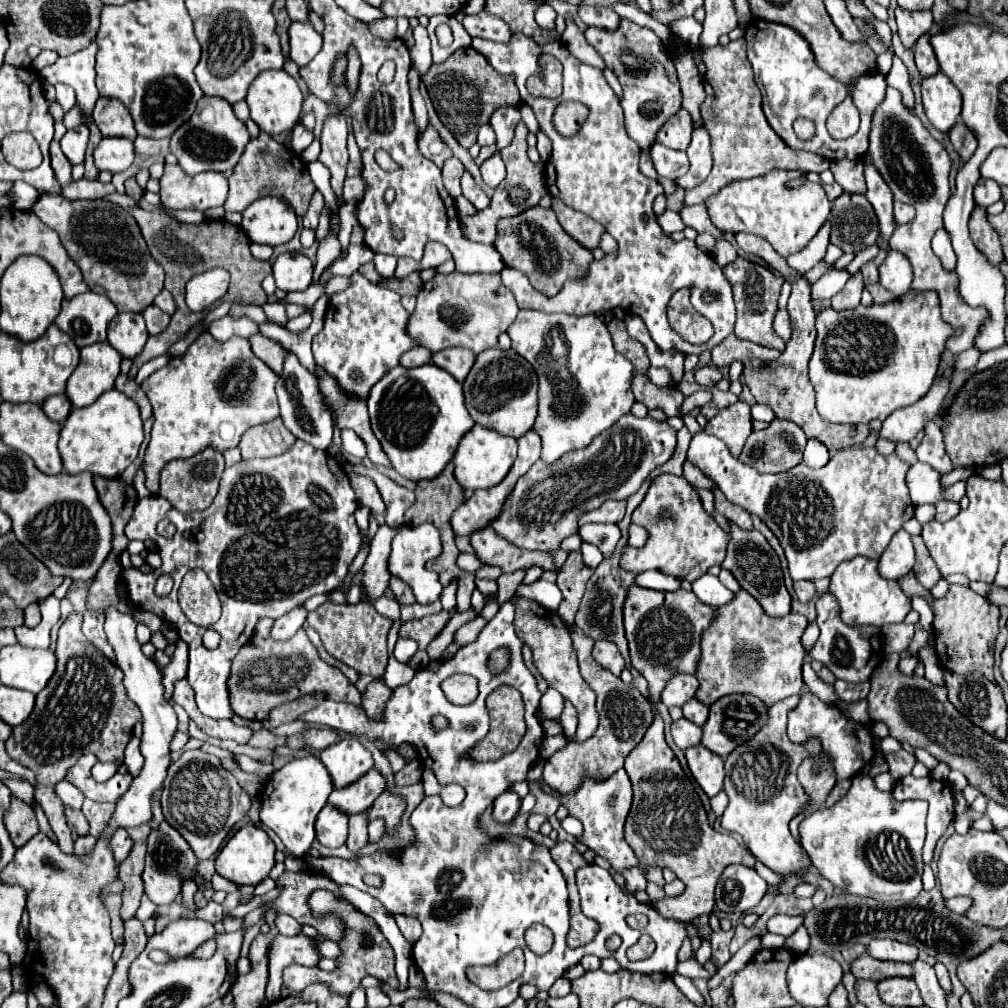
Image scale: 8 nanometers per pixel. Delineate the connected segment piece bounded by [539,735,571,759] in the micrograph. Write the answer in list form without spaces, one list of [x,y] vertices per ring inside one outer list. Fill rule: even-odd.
[[[562,735],[544,737],[540,746],[539,755],[543,759],[548,759],[556,751],[563,749],[567,743],[571,743],[571,741],[567,738],[562,738]]]

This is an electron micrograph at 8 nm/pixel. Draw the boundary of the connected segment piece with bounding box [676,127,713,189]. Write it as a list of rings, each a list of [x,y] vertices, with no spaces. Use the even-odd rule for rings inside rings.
[[[699,127],[693,131],[693,141],[686,153],[690,162],[689,173],[678,178],[676,184],[683,189],[691,189],[699,183],[703,183],[713,167],[711,139],[709,139],[709,133],[705,131],[705,127]]]

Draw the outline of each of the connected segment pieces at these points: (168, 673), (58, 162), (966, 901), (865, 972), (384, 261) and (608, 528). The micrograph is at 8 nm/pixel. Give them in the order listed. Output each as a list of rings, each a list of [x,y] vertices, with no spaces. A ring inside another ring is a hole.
[[[180,640],[180,643],[177,643],[177,651],[175,651],[171,663],[163,669],[163,687],[165,687],[164,696],[166,701],[172,698],[173,683],[175,683],[177,679],[183,679],[183,675],[187,673],[188,654],[189,648],[187,643]]]
[[[57,141],[51,143],[51,167],[55,171],[55,179],[61,185],[71,183],[71,165],[67,163],[67,157],[63,155],[63,151],[61,151],[61,147],[59,147]]]
[[[953,897],[953,899],[945,899],[945,907],[955,911],[955,913],[965,913],[971,907],[971,899],[969,897]]]
[[[867,953],[851,965],[851,971],[857,979],[871,979],[871,981],[881,981],[887,977],[913,979],[913,965],[909,965],[909,963],[877,963]]]
[[[375,255],[373,263],[375,263],[375,269],[379,271],[379,275],[383,275],[383,277],[391,277],[393,271],[395,271],[395,263],[397,263],[397,259],[391,257],[391,255]]]
[[[585,523],[579,529],[579,535],[583,537],[583,541],[597,545],[603,551],[603,555],[609,557],[621,537],[621,531],[613,523]]]

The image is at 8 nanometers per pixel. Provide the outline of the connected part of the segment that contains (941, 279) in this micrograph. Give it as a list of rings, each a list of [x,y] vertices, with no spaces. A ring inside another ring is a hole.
[[[893,87],[885,89],[885,99],[877,105],[871,121],[869,133],[869,149],[863,155],[863,163],[873,163],[875,169],[881,173],[885,183],[891,187],[893,199],[901,203],[909,203],[915,207],[915,219],[907,225],[899,225],[889,239],[889,249],[903,253],[909,263],[913,265],[913,283],[911,293],[921,291],[935,291],[941,301],[941,315],[943,319],[961,329],[959,335],[953,335],[947,341],[947,351],[957,355],[971,347],[975,339],[975,331],[979,331],[979,323],[987,319],[987,311],[967,307],[959,295],[959,279],[955,273],[943,271],[939,257],[931,249],[931,237],[937,229],[943,227],[943,209],[949,199],[949,169],[951,159],[943,145],[931,137],[931,133],[923,127],[921,119],[903,105],[901,93]]]

